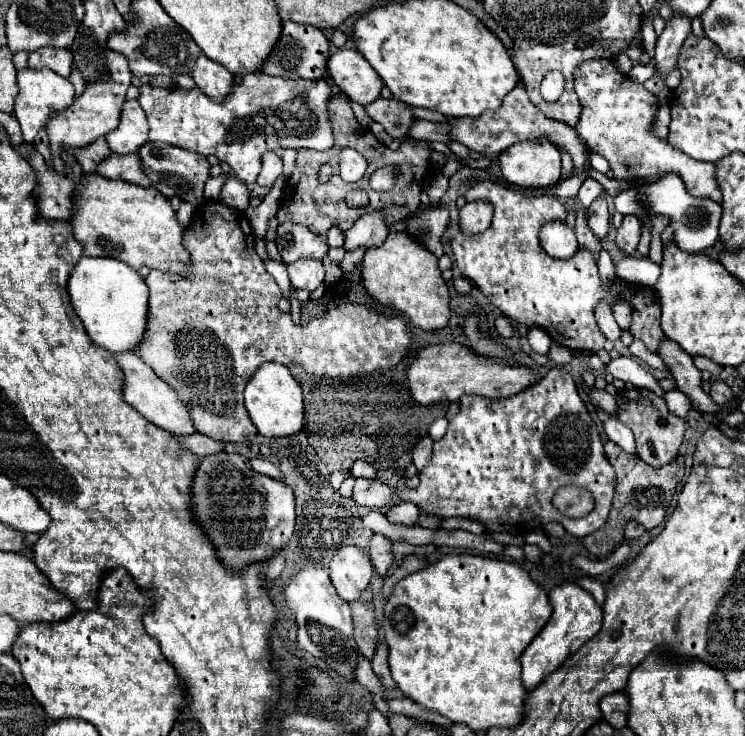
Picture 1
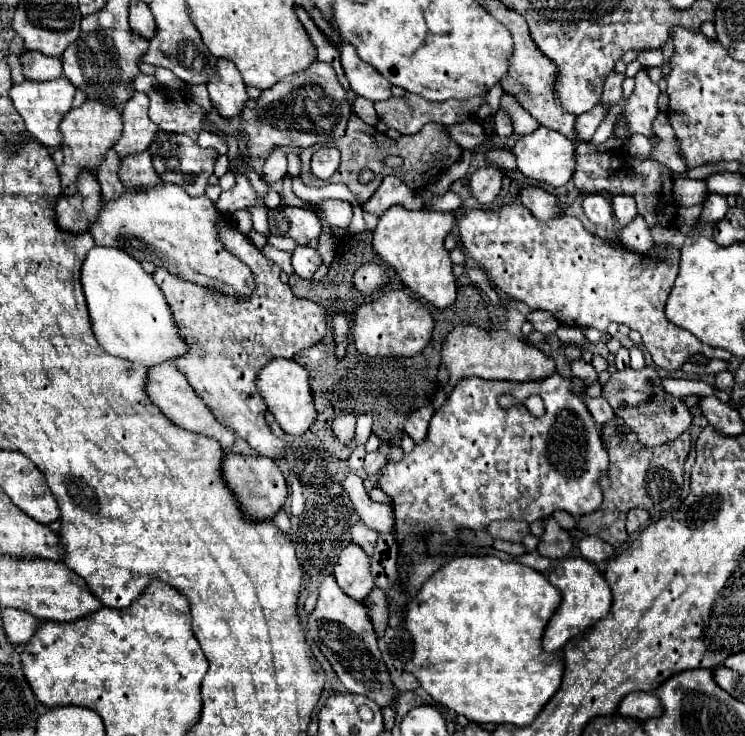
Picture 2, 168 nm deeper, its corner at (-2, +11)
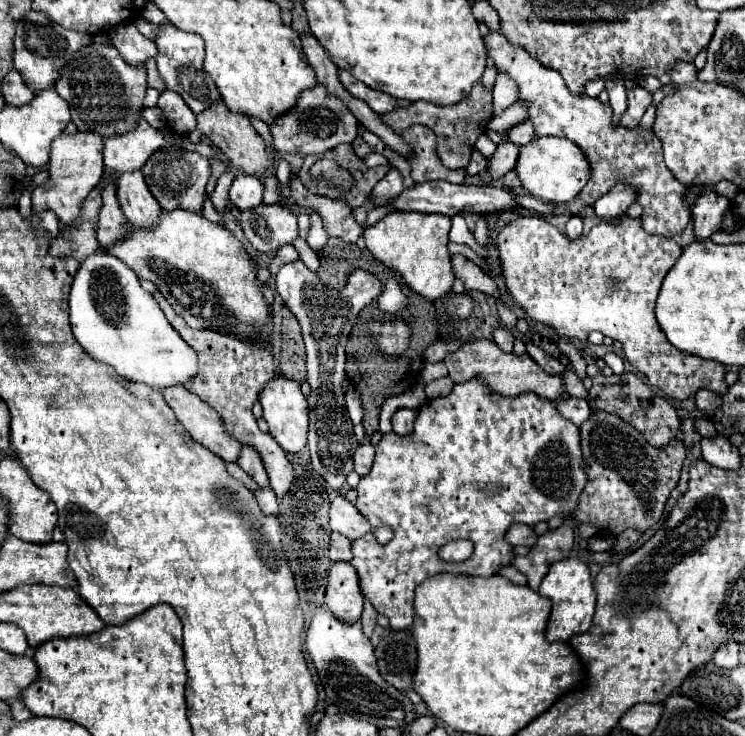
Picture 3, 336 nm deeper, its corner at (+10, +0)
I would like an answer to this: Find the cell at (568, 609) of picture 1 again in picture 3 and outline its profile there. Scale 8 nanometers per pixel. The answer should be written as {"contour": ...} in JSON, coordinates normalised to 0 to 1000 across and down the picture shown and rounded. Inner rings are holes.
{"contour":[[[765,757],[754,760],[752,765],[744,765],[730,784],[725,795],[725,808],[741,814],[741,836],[738,836],[738,849],[733,857],[736,871],[762,871],[776,860],[787,860],[795,852],[795,838],[797,838],[797,825],[800,825],[800,803],[795,795],[795,781],[789,765]],[[760,765],[760,768],[757,768]]]}

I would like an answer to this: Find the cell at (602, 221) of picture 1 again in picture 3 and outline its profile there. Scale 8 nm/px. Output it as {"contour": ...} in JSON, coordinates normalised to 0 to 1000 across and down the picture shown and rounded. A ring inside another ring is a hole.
{"contour":[[[776,292],[765,295],[765,300],[760,303],[757,319],[760,319],[760,325],[776,325],[781,319],[781,298]]]}

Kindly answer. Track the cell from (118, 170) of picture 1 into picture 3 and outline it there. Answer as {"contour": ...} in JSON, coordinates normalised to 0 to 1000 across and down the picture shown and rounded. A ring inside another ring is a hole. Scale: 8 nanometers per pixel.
{"contour":[[[191,232],[164,235],[156,254],[156,265],[169,298],[177,303],[180,311],[201,314],[204,308],[209,308],[209,303],[215,303],[217,284],[199,260]]]}

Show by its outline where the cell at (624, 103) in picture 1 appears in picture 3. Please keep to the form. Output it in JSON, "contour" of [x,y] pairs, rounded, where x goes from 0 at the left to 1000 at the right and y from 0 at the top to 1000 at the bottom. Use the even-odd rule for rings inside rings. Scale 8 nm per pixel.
{"contour":[[[851,118],[851,124],[843,124],[843,151],[832,162],[838,173],[854,173],[867,154],[867,148],[875,140],[875,126],[870,126],[862,118]]]}

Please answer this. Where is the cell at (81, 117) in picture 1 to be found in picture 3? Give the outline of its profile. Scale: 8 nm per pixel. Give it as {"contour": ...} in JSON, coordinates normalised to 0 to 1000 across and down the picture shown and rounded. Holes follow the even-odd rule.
{"contour":[[[102,181],[102,183],[78,183],[70,194],[67,221],[64,221],[64,246],[51,251],[43,260],[43,284],[46,289],[56,289],[59,284],[72,287],[81,295],[83,306],[97,306],[107,295],[107,281],[118,262],[132,251],[140,235],[137,221],[140,189],[134,183]]]}

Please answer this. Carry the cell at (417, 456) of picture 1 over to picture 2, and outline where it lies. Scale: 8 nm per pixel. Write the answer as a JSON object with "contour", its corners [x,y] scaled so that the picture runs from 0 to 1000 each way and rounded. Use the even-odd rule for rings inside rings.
{"contour":[[[566,552],[564,557],[558,557],[556,563],[550,563],[548,573],[545,573],[545,590],[561,603],[561,601],[569,601],[572,590],[574,590],[574,576],[577,576],[577,568],[580,568],[583,557],[580,552]]]}

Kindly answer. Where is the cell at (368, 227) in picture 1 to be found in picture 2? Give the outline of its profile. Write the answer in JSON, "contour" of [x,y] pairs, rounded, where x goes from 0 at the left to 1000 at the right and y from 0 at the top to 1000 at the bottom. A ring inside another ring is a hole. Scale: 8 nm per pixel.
{"contour":[[[529,236],[518,239],[515,247],[510,250],[510,255],[502,261],[502,266],[486,277],[486,285],[489,288],[497,288],[502,293],[513,293],[523,280],[542,280],[545,285],[564,285],[569,283],[566,272],[550,261],[540,247],[537,242],[532,242]]]}

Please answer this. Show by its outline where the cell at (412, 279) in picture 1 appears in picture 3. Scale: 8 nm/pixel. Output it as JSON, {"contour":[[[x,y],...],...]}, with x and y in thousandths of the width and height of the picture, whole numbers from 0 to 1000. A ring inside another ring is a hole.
{"contour":[[[529,287],[513,295],[507,303],[494,306],[489,311],[491,336],[497,344],[513,355],[518,363],[532,365],[550,393],[564,398],[566,404],[583,409],[596,404],[609,385],[607,371],[607,346],[601,341],[601,317],[604,317],[604,295],[599,292],[553,292]]]}

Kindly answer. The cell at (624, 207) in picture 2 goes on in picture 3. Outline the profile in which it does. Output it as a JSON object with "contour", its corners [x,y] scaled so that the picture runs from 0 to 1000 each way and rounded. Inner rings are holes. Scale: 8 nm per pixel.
{"contour":[[[827,249],[816,265],[808,265],[795,281],[808,300],[827,298],[854,273],[854,254],[843,254],[843,249]]]}

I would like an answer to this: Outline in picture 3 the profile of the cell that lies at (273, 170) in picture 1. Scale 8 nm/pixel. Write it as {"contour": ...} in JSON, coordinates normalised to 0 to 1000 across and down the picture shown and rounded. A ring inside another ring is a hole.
{"contour":[[[319,238],[309,254],[309,276],[317,279],[322,287],[346,281],[352,276],[352,246],[338,238]]]}

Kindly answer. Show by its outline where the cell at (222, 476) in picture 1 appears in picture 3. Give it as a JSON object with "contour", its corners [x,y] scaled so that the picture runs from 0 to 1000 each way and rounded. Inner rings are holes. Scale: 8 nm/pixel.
{"contour":[[[325,607],[325,618],[319,624],[319,632],[336,643],[336,648],[346,656],[346,659],[360,659],[360,645],[354,640],[354,629],[349,624],[349,615],[341,607]]]}

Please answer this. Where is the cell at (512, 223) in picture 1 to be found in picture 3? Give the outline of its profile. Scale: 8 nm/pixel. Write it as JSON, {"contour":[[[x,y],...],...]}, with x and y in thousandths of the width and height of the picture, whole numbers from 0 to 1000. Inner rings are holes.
{"contour":[[[843,289],[830,292],[827,300],[808,300],[792,311],[789,319],[762,327],[746,308],[733,303],[725,295],[695,295],[682,303],[668,317],[668,341],[674,355],[674,368],[679,379],[679,390],[690,409],[709,425],[711,433],[725,436],[746,447],[749,455],[762,461],[787,463],[792,450],[805,450],[819,461],[838,466],[840,490],[854,499],[872,523],[883,526],[894,539],[905,545],[918,545],[932,537],[937,529],[950,529],[964,537],[974,537],[977,523],[972,520],[974,499],[961,490],[950,490],[942,485],[923,482],[907,474],[886,447],[878,431],[878,412],[883,404],[883,393],[889,379],[899,368],[899,363],[913,349],[907,341],[897,338],[897,325],[883,319],[870,319],[862,311],[859,298],[848,298]]]}

